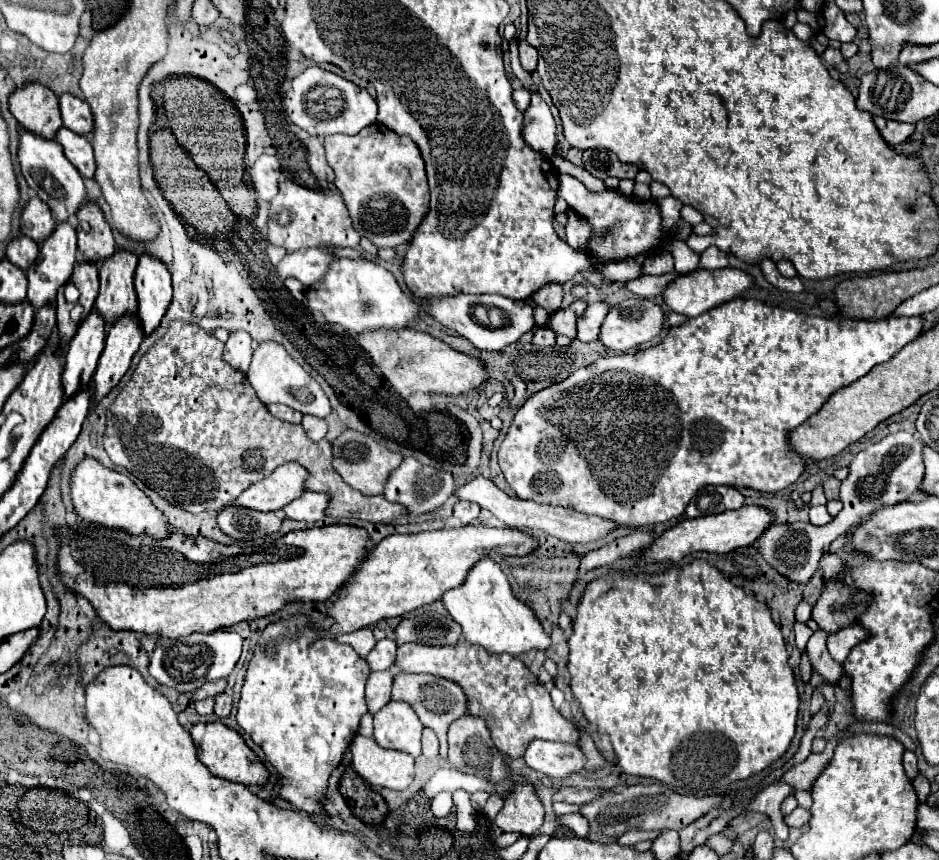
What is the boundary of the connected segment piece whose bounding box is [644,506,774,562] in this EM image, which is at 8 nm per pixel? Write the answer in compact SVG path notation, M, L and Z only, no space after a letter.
M742 506L740 510L728 510L716 516L700 516L694 520L684 520L666 530L662 536L654 540L652 546L644 550L646 562L662 562L662 560L674 560L678 562L682 556L690 552L716 552L716 554L726 554L730 550L750 546L754 544L770 526L774 524L774 516L768 508L762 506Z

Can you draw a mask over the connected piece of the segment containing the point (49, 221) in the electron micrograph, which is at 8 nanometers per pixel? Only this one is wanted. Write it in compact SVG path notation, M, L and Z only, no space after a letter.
M32 198L28 202L20 222L22 222L22 234L34 240L36 244L42 244L56 228L56 220L52 218L50 208L40 198Z

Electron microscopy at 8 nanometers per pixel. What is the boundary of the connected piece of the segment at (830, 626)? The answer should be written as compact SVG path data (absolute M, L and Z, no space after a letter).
M826 546L820 558L820 570L824 572L824 590L812 608L812 620L816 620L818 628L826 634L834 634L840 628L854 624L856 616L864 612L864 606L870 600L866 592L846 588L836 582L836 574L842 566L844 558L836 552L830 552L830 546Z

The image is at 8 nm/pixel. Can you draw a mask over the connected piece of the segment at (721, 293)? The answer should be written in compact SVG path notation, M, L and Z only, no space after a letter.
M722 268L722 270L694 270L686 276L680 276L678 280L674 280L666 292L664 292L664 300L668 304L670 310L684 314L684 316L700 316L724 302L730 302L738 296L742 296L744 292L748 292L750 288L754 288L754 278L738 268Z

